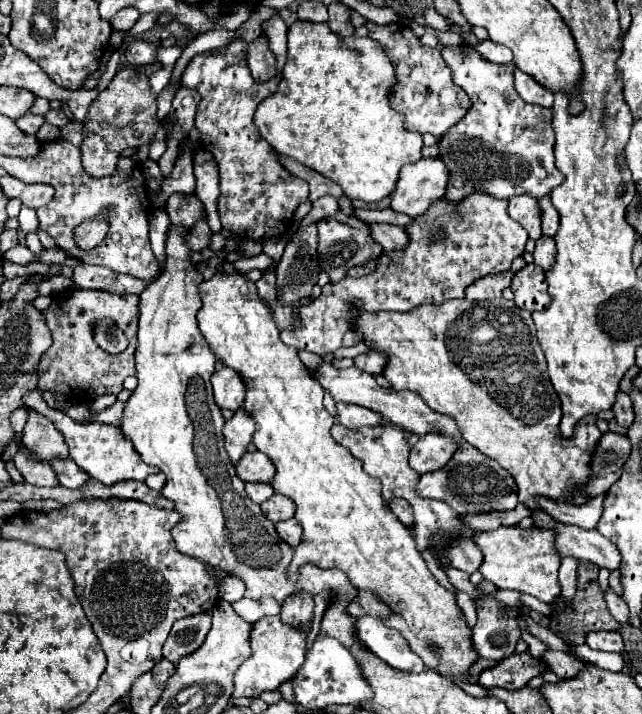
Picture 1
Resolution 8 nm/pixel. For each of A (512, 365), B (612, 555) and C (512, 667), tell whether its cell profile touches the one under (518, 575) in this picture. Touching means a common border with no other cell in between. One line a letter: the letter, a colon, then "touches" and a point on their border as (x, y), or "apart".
A: touches (544, 527)
B: touches (554, 544)
C: apart

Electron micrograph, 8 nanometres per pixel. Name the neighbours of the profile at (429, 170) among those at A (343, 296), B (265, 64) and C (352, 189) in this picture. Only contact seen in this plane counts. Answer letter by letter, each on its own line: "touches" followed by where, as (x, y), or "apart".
A: touches (429, 207)
B: apart
C: touches (399, 172)

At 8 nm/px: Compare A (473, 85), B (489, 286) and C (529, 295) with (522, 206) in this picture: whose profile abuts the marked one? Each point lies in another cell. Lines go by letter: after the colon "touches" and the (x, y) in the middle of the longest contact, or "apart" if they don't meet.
A: touches (523, 193)
B: apart
C: apart

